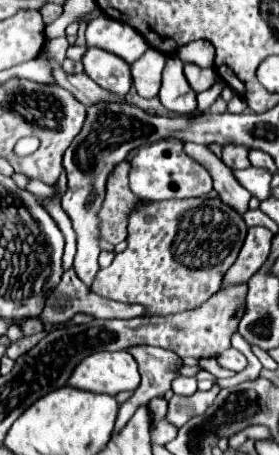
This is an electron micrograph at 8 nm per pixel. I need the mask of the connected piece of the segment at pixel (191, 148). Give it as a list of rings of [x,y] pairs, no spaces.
[[[184,143],[184,151],[188,151],[190,157],[200,161],[212,173],[214,189],[218,191],[218,197],[224,203],[228,203],[236,213],[244,215],[248,211],[248,201],[252,195],[248,191],[242,191],[242,185],[232,177],[230,169],[214,153],[210,153],[206,145]]]

